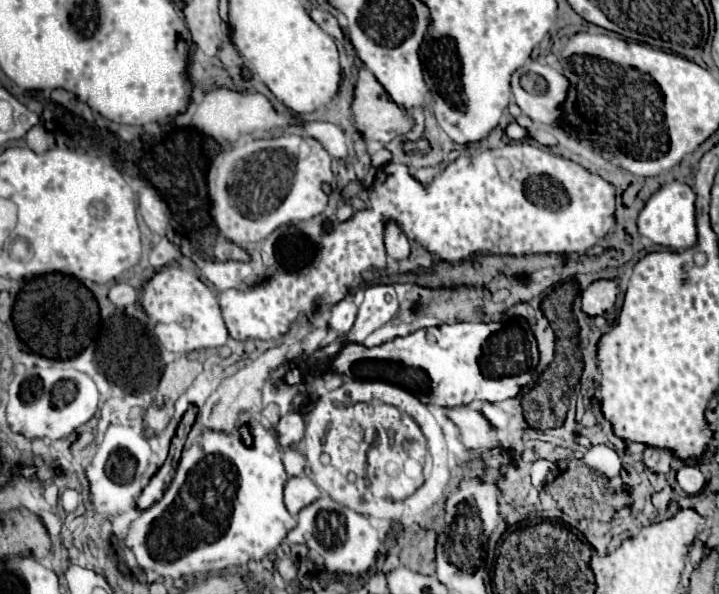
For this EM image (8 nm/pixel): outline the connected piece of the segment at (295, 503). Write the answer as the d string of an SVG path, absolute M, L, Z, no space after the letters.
M308 476L290 478L284 486L284 504L292 516L296 516L304 506L312 504L318 496L320 490Z

